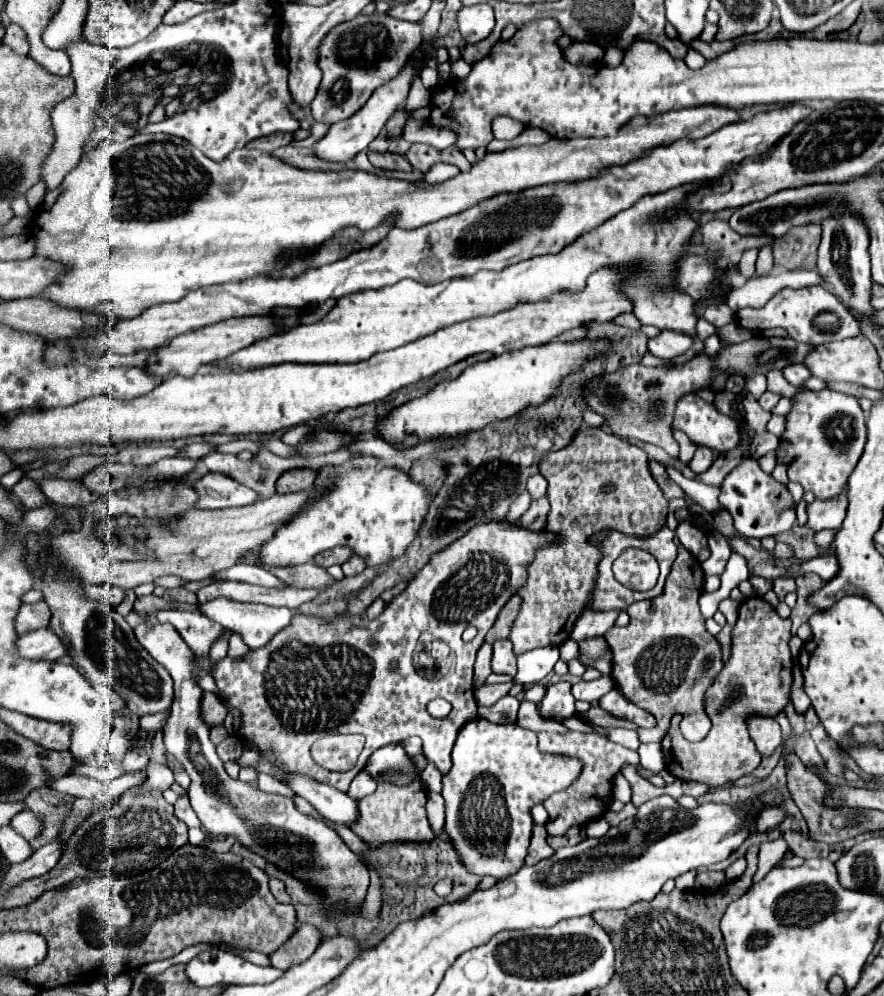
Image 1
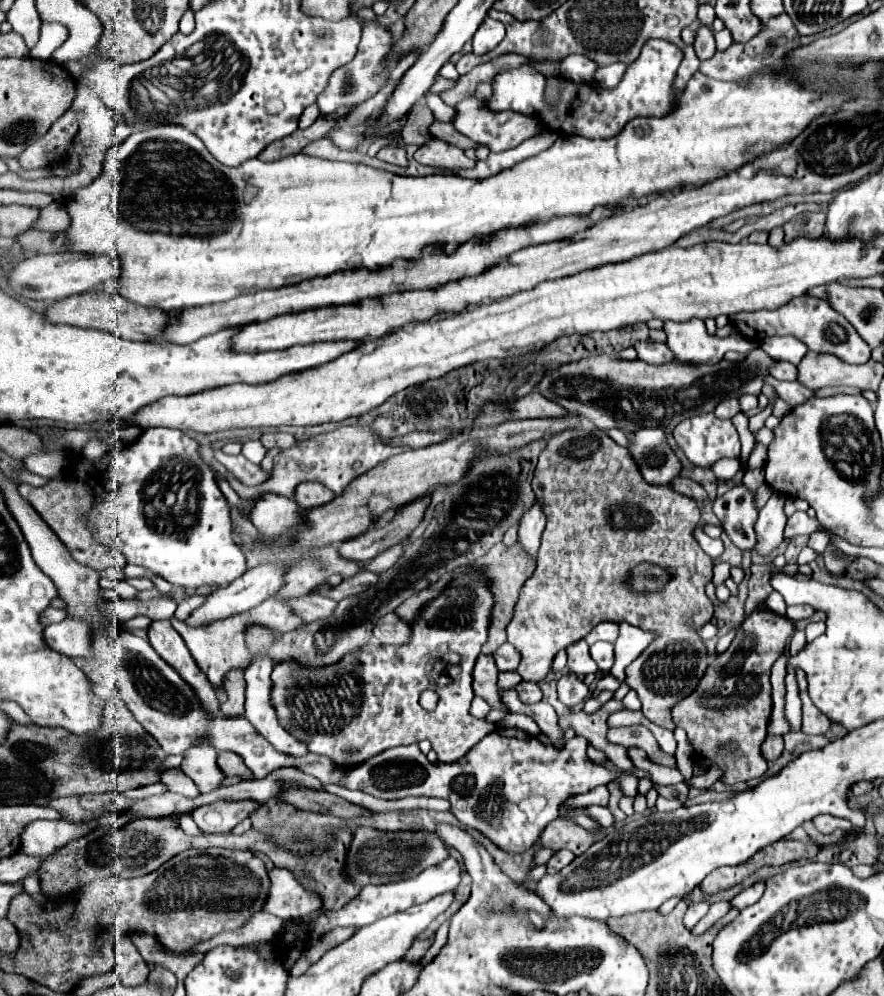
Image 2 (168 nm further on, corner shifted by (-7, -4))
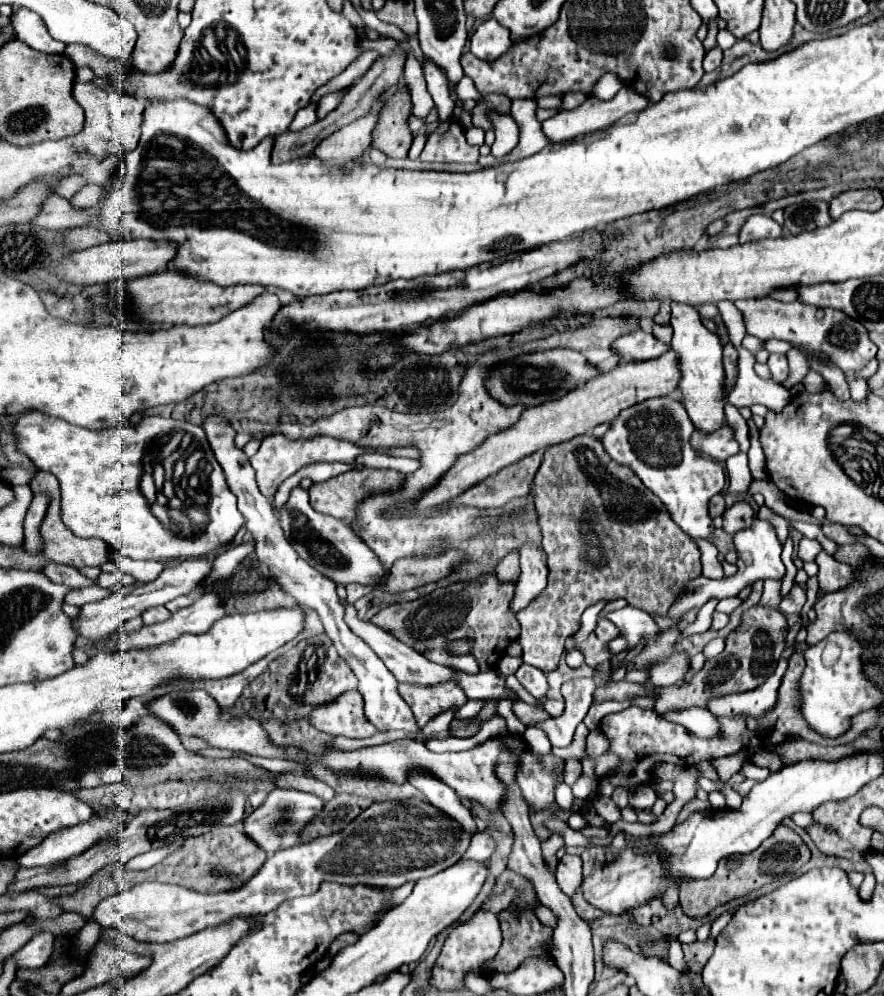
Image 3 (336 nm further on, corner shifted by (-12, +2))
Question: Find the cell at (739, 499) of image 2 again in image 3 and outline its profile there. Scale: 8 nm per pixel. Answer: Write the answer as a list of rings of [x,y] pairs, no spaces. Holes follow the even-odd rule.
[[[739,501],[723,513],[723,529],[727,533],[737,533],[737,531],[749,529],[753,523],[753,517],[755,517],[753,507],[747,501]]]

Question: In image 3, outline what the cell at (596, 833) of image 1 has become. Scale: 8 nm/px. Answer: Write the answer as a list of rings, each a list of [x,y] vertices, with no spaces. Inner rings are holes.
[[[648,784],[639,785],[636,788],[628,793],[629,805],[643,810],[651,808],[657,799],[655,791]]]

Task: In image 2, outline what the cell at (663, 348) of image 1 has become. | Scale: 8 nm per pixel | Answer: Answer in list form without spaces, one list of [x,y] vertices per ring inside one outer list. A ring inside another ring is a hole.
[[[638,341],[634,345],[634,349],[638,351],[638,359],[642,359],[644,363],[650,363],[650,365],[664,365],[664,363],[672,363],[674,361],[674,353],[670,353],[666,343]]]

